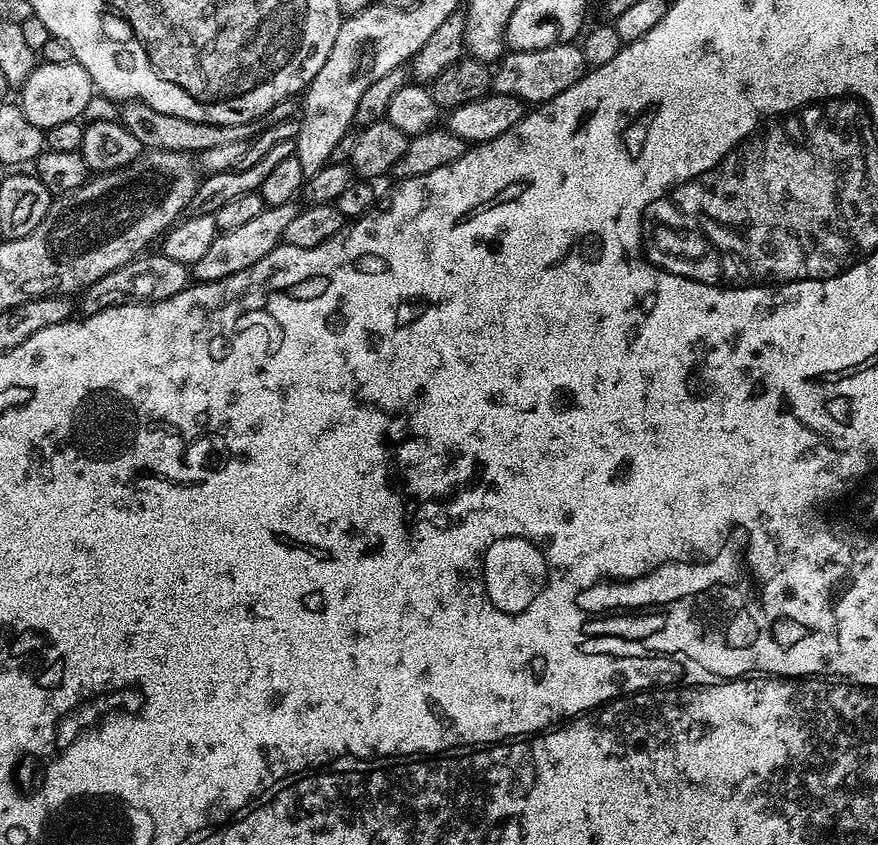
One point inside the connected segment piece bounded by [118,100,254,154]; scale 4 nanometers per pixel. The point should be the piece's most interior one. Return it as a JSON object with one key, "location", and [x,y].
{"location":[155,131]}

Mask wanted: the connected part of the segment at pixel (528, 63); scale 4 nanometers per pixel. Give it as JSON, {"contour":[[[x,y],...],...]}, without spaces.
{"contour":[[[569,42],[555,44],[544,50],[509,51],[500,57],[490,76],[490,88],[501,96],[516,96],[529,105],[536,106],[552,100],[562,90],[581,79],[586,71],[584,55],[579,45]]]}

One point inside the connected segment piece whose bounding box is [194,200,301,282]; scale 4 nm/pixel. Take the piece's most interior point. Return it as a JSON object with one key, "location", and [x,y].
{"location":[238,249]}

